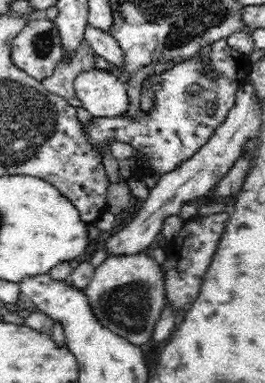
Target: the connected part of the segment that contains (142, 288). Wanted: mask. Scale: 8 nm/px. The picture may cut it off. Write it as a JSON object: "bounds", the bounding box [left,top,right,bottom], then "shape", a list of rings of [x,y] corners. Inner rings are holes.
{"bounds":[83,252,166,346],"shape":[[[149,252],[134,255],[108,255],[83,289],[96,319],[106,329],[140,346],[152,339],[154,327],[166,303],[161,266]]]}

